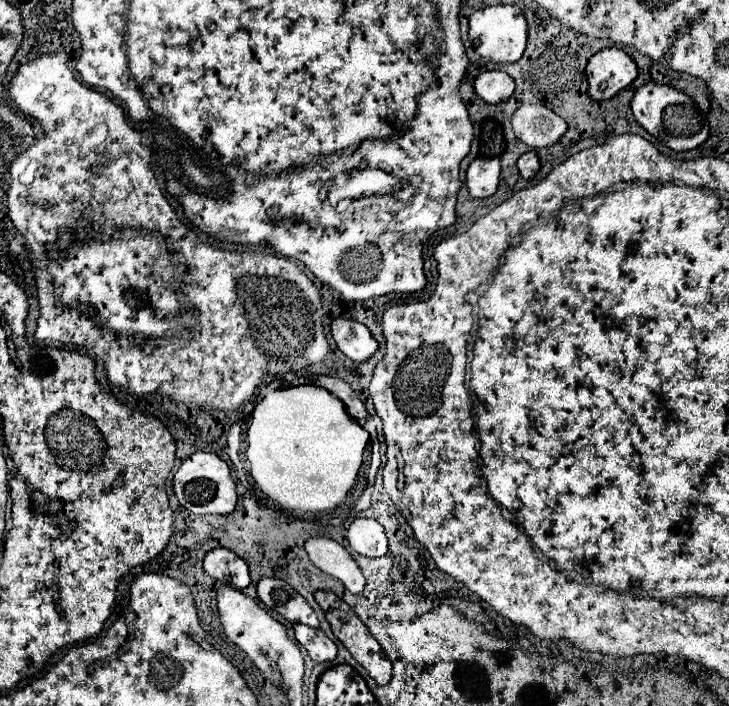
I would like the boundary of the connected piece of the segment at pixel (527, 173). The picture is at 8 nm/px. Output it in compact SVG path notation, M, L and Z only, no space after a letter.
M525 152L525 154L519 158L517 166L519 166L521 176L523 176L525 180L531 180L531 178L539 172L539 158L537 158L535 152Z

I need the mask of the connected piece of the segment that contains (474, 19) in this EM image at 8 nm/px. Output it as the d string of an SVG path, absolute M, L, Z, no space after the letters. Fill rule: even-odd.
M499 4L499 6L487 6L469 16L469 36L473 40L473 46L481 58L493 60L493 62L517 62L527 44L527 20L519 6L513 4Z

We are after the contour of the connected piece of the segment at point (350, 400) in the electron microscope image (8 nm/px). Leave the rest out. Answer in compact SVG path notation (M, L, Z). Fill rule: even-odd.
M319 374L319 376L313 378L313 384L317 384L317 386L321 386L321 388L329 390L331 394L335 394L335 396L347 406L347 410L353 412L353 418L355 418L355 420L367 418L365 404L359 400L359 396L353 392L353 388L351 388L347 382L339 380L339 378L335 378L335 376L323 376L323 374Z

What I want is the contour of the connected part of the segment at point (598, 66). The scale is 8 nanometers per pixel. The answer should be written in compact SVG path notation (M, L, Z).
M605 48L593 54L585 72L589 80L589 96L595 100L613 98L639 74L635 60L621 48Z

